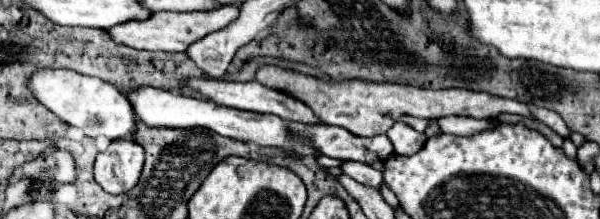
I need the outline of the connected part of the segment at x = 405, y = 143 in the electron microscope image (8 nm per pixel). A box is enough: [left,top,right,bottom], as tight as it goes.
[387,122,427,156]

